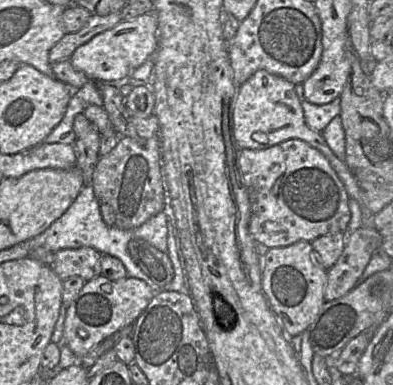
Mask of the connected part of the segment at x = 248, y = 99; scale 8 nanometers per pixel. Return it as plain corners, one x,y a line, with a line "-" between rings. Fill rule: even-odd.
265,70
256,71
247,81
245,81
237,89
231,114
231,135
239,148
253,150
267,149
288,139
300,139
307,142
309,145
319,150
328,159
332,168
335,170
336,174
344,184
348,196
358,202
361,209
363,223
361,227
374,227
374,214
372,214
371,211
364,205
361,197
361,191
355,176
345,164
345,162
340,160
330,149
330,147
327,145
325,139
322,136
322,132
313,130
306,124
303,108
295,93
295,84
280,76
271,74

